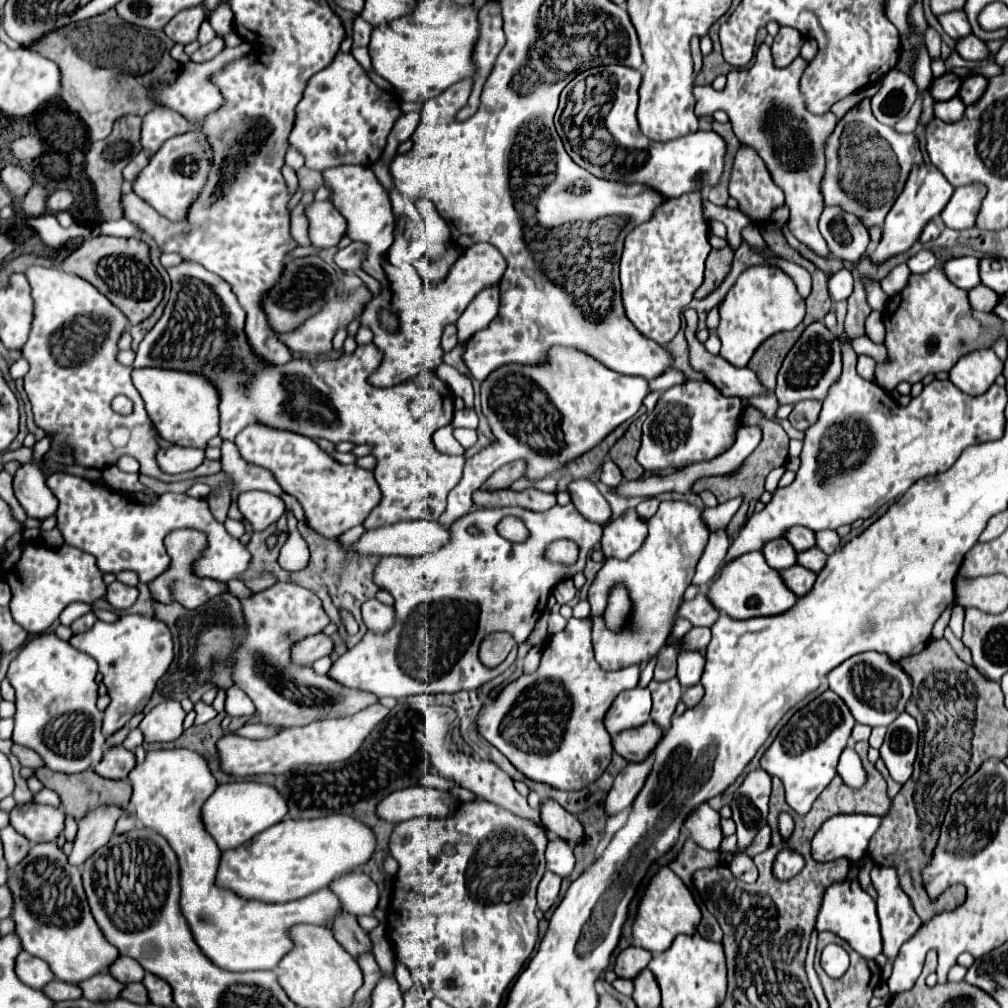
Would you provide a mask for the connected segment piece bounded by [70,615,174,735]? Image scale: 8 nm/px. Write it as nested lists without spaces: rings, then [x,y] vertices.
[[[122,615],[114,623],[96,621],[92,629],[74,635],[70,645],[96,659],[98,671],[104,675],[104,685],[112,699],[104,711],[102,731],[106,735],[116,733],[146,707],[158,679],[174,661],[174,641],[168,625],[146,615]]]

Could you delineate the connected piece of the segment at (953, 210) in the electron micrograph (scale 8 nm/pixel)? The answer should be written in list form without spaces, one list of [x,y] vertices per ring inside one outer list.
[[[970,183],[954,189],[952,199],[940,213],[946,227],[950,229],[970,229],[974,227],[980,203],[986,197],[986,187],[982,183]]]

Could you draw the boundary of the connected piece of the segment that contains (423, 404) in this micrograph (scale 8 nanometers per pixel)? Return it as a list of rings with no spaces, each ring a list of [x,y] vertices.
[[[180,263],[168,269],[172,279],[172,293],[170,301],[164,309],[160,321],[146,333],[140,347],[136,349],[136,359],[132,367],[162,367],[162,369],[178,369],[200,373],[210,377],[212,383],[220,389],[220,437],[234,439],[250,419],[258,419],[260,423],[270,423],[272,427],[294,431],[306,437],[322,437],[334,443],[350,441],[354,445],[370,445],[372,455],[376,457],[374,479],[380,487],[382,499],[364,519],[366,529],[390,525],[396,521],[410,521],[410,519],[428,519],[436,521],[438,515],[446,509],[446,495],[450,489],[458,485],[464,471],[464,457],[450,457],[436,451],[432,443],[432,433],[448,425],[454,415],[454,395],[450,393],[448,385],[444,385],[434,373],[430,373],[430,391],[428,391],[428,377],[420,375],[408,383],[396,385],[392,389],[376,389],[366,385],[366,375],[378,367],[378,351],[374,345],[358,347],[352,355],[342,355],[340,359],[332,361],[290,361],[282,367],[266,367],[266,363],[258,363],[250,355],[250,345],[246,343],[244,335],[244,319],[246,313],[242,311],[236,295],[230,291],[230,285],[208,273],[204,267],[196,263]]]

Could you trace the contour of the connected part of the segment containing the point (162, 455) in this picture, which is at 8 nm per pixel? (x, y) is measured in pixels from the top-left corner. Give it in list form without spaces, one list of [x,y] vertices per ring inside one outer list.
[[[160,447],[156,451],[156,461],[164,473],[184,473],[196,469],[204,461],[204,451],[186,447]]]

